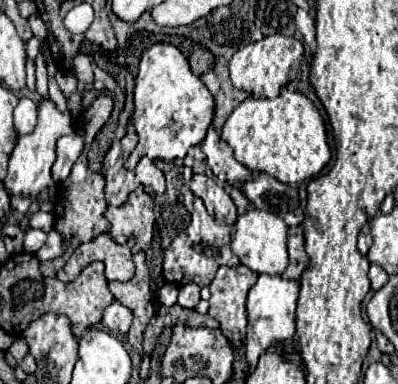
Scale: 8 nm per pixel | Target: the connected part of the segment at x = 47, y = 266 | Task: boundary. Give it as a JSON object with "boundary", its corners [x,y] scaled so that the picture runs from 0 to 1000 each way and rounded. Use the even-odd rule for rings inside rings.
{"boundary":[[[148,669],[148,674],[133,674],[133,680],[108,680],[98,701],[103,701],[103,711],[108,711],[113,721],[133,721],[133,716],[163,690],[163,674],[168,674],[168,669]]]}

